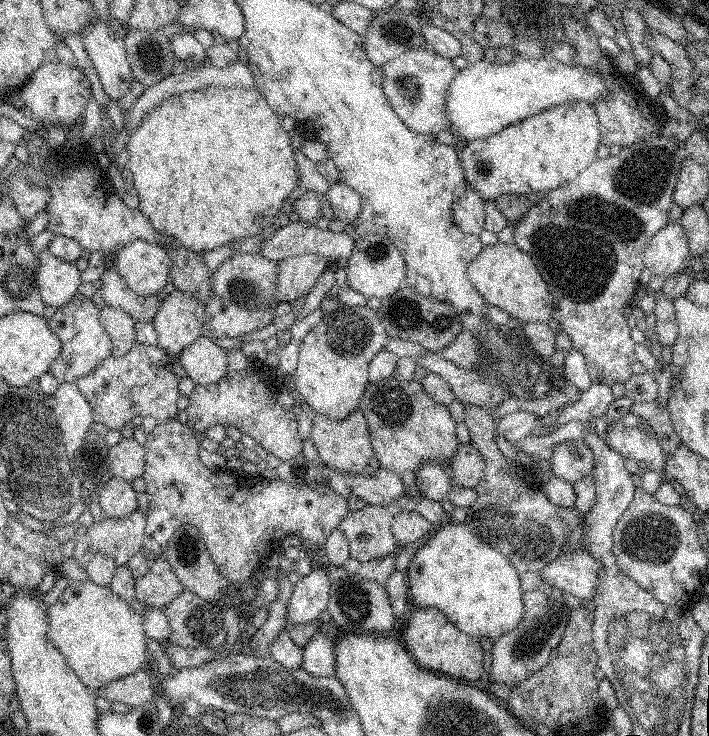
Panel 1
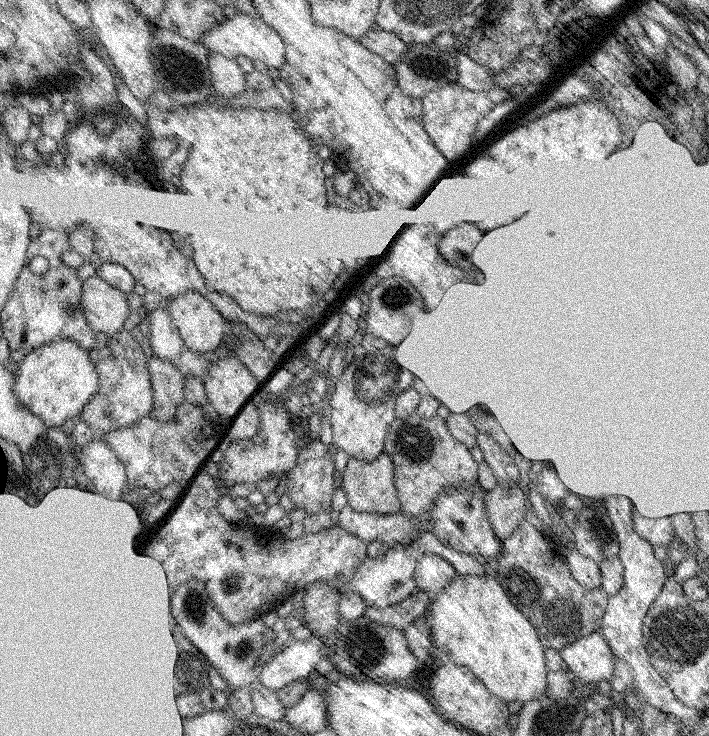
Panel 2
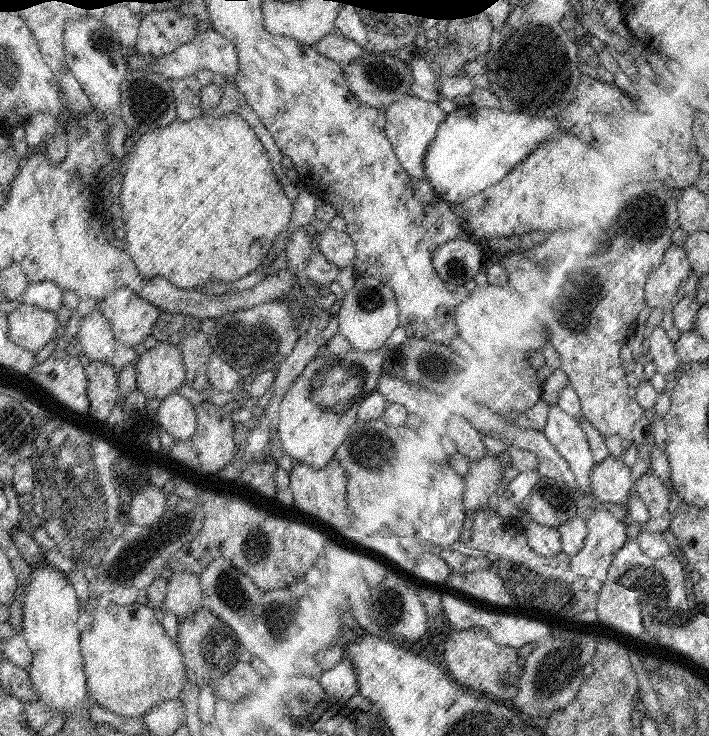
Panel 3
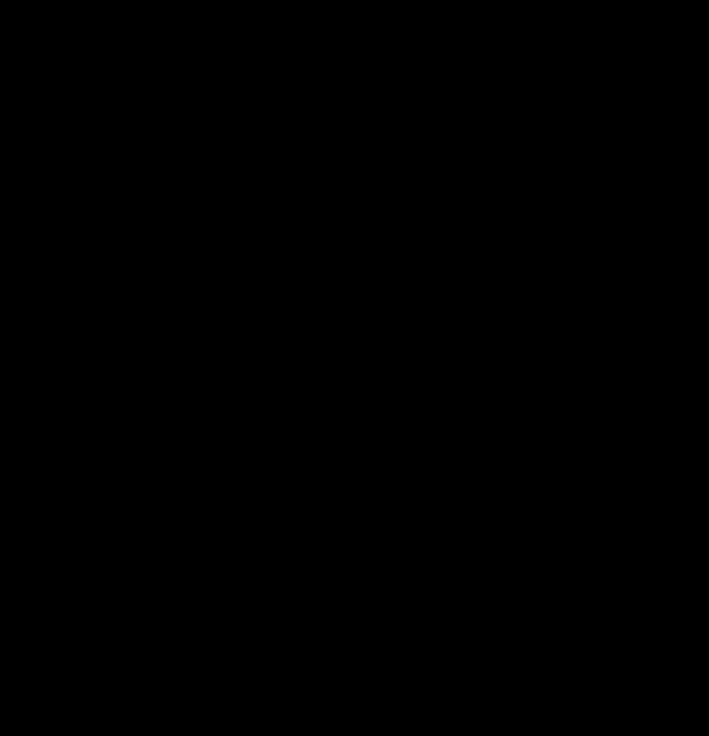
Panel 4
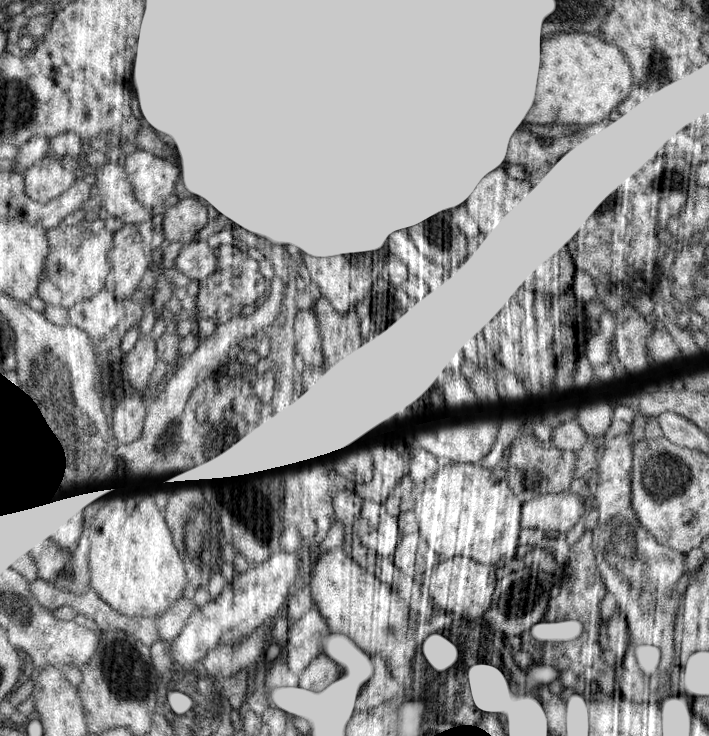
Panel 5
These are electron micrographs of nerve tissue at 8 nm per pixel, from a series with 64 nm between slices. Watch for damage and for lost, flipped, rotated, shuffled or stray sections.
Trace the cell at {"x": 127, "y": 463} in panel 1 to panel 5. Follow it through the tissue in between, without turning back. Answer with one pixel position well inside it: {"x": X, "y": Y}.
{"x": 139, "y": 363}

